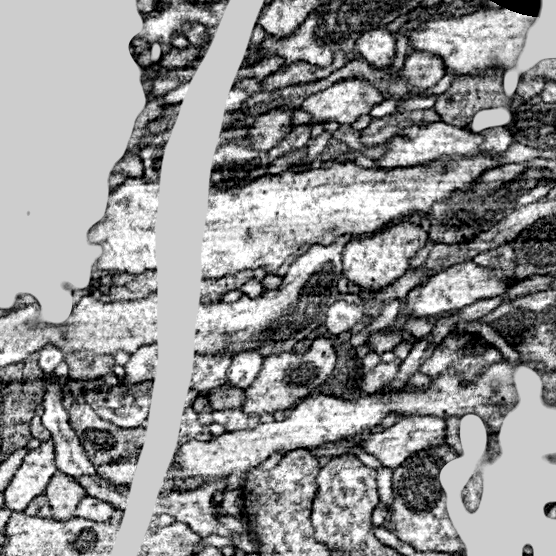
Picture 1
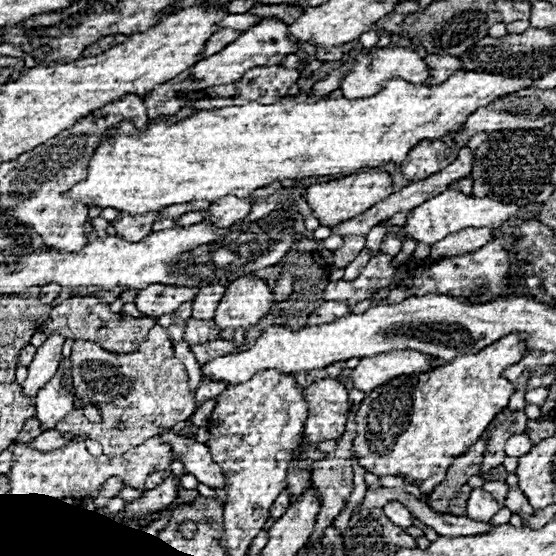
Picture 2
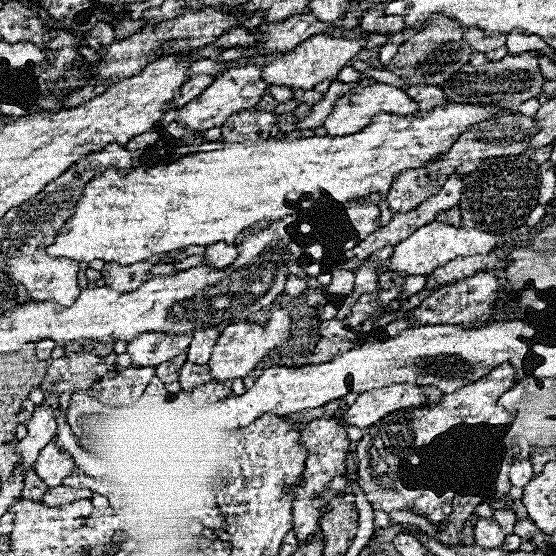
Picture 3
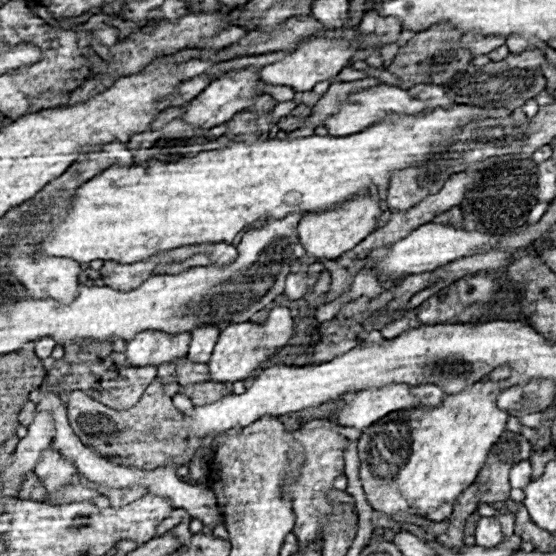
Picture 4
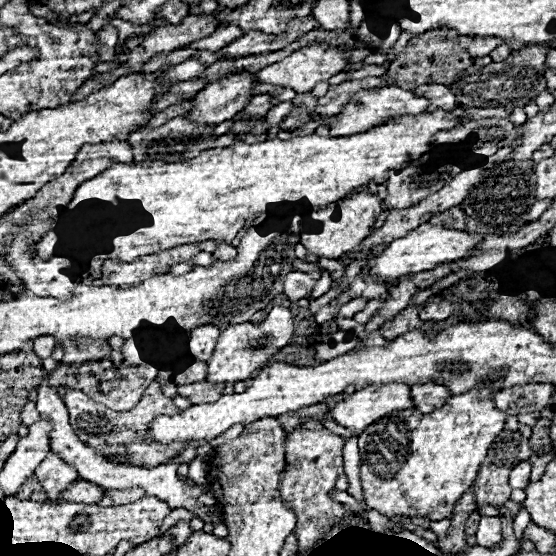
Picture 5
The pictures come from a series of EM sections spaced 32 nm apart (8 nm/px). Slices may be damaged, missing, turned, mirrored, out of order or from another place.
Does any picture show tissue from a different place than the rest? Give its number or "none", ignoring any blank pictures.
none

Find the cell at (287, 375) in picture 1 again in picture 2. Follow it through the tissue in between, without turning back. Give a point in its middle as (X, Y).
(248, 299)

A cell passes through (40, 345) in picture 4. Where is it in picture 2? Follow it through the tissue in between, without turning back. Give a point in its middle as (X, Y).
(49, 293)

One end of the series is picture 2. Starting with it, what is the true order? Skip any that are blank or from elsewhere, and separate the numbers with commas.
2, 3, 4, 5, 1

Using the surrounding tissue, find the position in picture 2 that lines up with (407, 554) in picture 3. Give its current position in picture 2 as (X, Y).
(398, 520)

